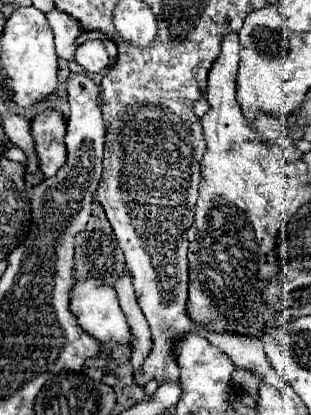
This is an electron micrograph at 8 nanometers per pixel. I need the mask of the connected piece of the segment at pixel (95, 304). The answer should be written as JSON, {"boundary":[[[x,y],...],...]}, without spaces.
{"boundary":[[[89,280],[89,282],[77,282],[73,286],[71,292],[71,312],[75,314],[79,326],[89,332],[91,336],[95,336],[101,342],[119,342],[119,344],[129,344],[131,340],[131,332],[127,326],[127,320],[119,308],[119,300],[113,288],[103,286],[97,280]]]}

